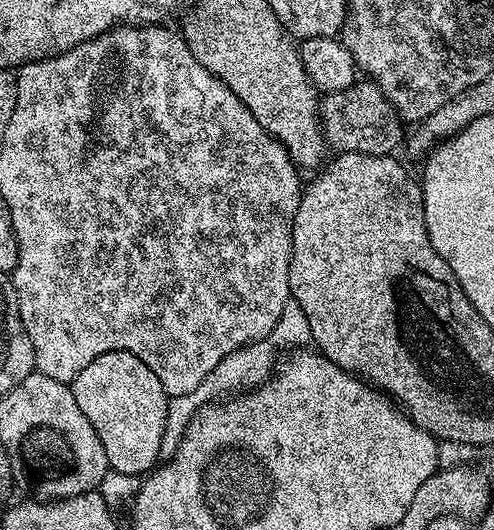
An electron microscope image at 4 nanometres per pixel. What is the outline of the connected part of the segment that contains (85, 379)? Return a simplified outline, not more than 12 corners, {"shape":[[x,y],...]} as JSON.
{"shape":[[133,353],[70,384],[110,470],[160,462],[168,394]]}

